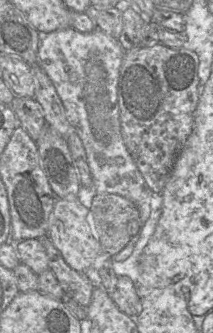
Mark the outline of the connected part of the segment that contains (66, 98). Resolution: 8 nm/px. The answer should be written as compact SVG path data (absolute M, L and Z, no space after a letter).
M69 26L40 33L36 63L55 86L67 119L83 143L96 192L124 196L139 209L141 229L134 251L126 260L112 262L117 276L127 276L136 283L139 258L156 230L163 210L163 199L162 193L153 192L145 183L121 133L118 83L124 53L116 38L99 29L82 33Z

